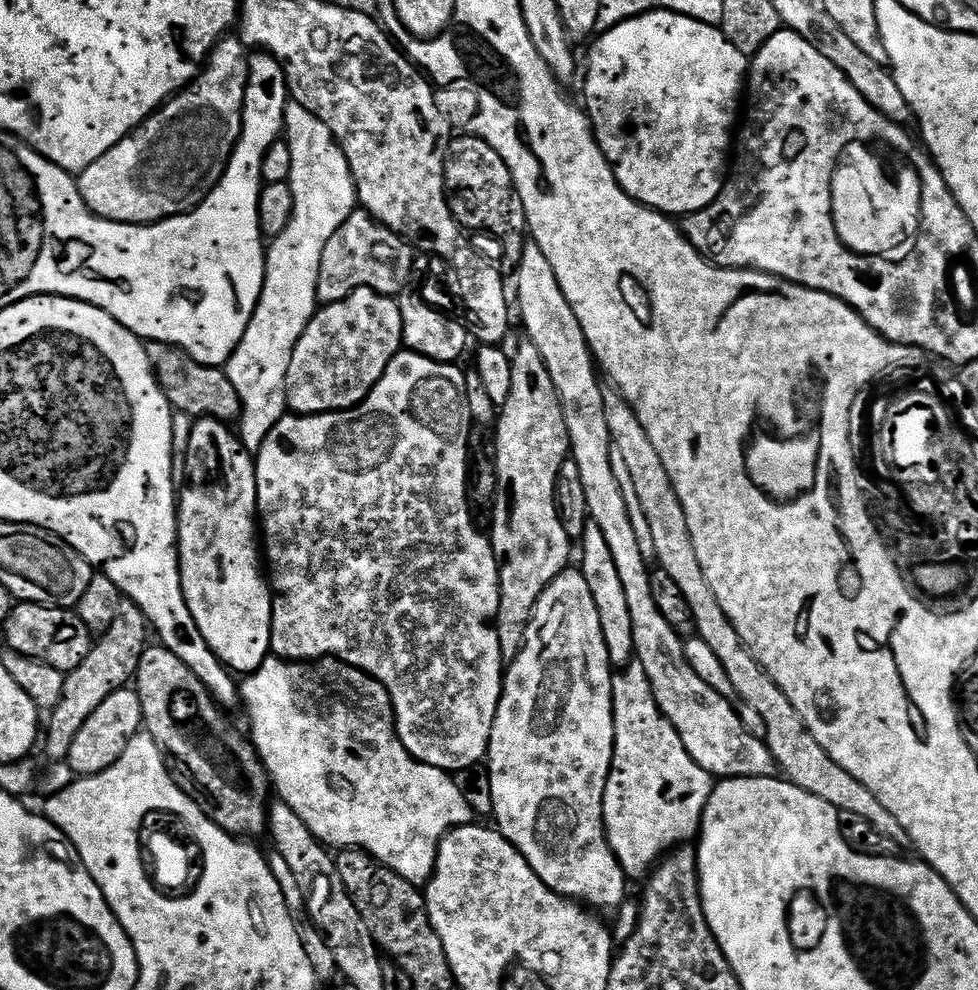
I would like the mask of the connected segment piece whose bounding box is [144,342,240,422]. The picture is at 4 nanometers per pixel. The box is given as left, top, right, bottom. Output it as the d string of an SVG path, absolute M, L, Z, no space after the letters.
M162 342L145 343L144 349L150 358L152 372L160 389L166 394L176 412L185 412L193 418L211 418L232 422L240 415L240 399L238 390L234 390L234 382L230 382L227 371L223 367L211 368L205 364L194 362L180 348Z

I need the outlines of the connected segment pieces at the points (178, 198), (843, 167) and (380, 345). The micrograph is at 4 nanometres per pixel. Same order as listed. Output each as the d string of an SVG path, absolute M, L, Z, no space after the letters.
M225 38L221 40L203 65L200 75L197 76L184 91L176 93L172 99L167 100L167 102L161 106L160 110L153 114L150 119L138 125L129 136L122 138L122 142L118 142L118 146L114 146L106 154L102 154L102 158L98 158L98 162L86 166L86 170L82 170L78 174L80 193L82 194L84 204L87 208L91 210L95 216L101 216L107 220L122 222L123 224L156 224L160 220L169 220L175 216L193 212L195 208L208 197L210 190L214 190L214 186L222 178L222 174L226 170L226 166L232 157L234 146L240 137L240 131L242 130L242 114L244 113L244 91L248 85L248 58L249 53L246 51L245 45L241 43L239 39Z
M858 143L849 148L848 155L837 165L832 176L831 198L835 229L843 244L860 256L878 256L881 258L893 255L904 244L908 245L919 235L921 220L921 180L911 168L905 168L895 177L890 176L883 162L867 148Z
M369 288L354 290L346 298L323 305L312 316L298 346L294 346L294 358L290 358L290 370L286 374L288 407L302 416L317 416L323 412L341 412L356 408L370 394L370 390L386 374L386 366L402 351L404 327L400 305L391 296L383 296Z

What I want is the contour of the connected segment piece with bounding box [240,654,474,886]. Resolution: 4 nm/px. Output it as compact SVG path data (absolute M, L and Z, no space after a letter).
M269 654L269 656L262 662L262 666L258 666L258 670L256 672L243 677L242 683L240 684L240 698L242 701L243 711L248 711L248 720L252 723L252 732L250 731L252 745L256 747L256 752L260 755L260 761L264 763L264 769L268 772L268 779L271 787L274 789L275 795L277 792L277 794L280 795L277 797L279 797L283 803L288 804L290 806L290 810L294 810L294 814L298 814L298 818L302 818L302 822L306 822L306 826L310 830L310 834L314 834L314 838L329 849L343 850L346 848L358 848L362 852L369 852L369 854L371 854L378 863L385 864L390 870L394 870L394 874L398 874L404 880L409 880L411 884L420 886L432 877L432 872L436 869L438 850L440 849L440 843L442 842L444 835L447 834L451 828L461 828L464 824L473 823L474 813L470 805L467 804L466 798L462 796L462 792L458 790L455 775L438 770L434 766L426 766L426 762L418 762L409 754L406 750L406 746L402 746L402 742L396 733L396 711L392 708L392 699L390 698L390 694L386 690L386 686L382 686L382 682L375 680L369 672L364 672L360 668L350 666L341 660L335 660L333 656L325 656L319 660L313 660L311 662L293 662L291 660L281 660L279 656Z

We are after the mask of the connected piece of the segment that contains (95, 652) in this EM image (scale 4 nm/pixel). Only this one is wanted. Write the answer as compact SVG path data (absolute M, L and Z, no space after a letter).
M121 599L118 606L118 614L114 622L110 622L110 630L106 630L93 643L90 654L79 664L75 670L64 677L64 689L62 690L62 702L51 709L46 720L46 731L42 736L42 748L52 762L67 761L70 754L70 746L74 746L74 738L82 726L86 726L86 720L110 694L125 687L135 677L138 670L138 662L142 658L145 648L150 644L150 625L148 619L134 606L132 600Z

